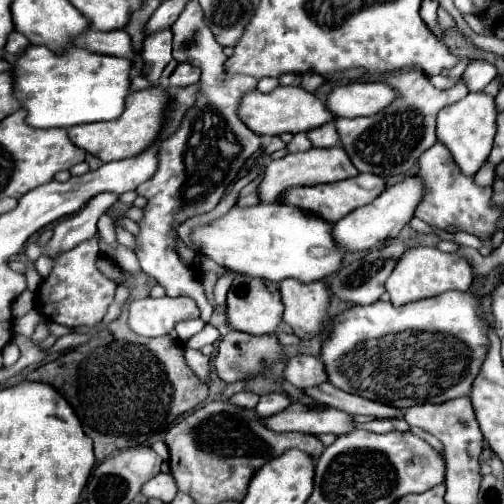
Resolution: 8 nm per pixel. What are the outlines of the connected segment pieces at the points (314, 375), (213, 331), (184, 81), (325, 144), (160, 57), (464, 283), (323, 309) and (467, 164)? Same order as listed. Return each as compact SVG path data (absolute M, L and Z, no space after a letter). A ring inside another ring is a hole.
M295 356L285 366L285 380L297 386L299 390L305 390L307 386L317 386L321 382L327 382L325 366L319 358L313 356Z
M207 324L199 334L195 334L189 342L187 342L187 346L189 348L195 348L195 350L201 350L203 346L207 346L207 344L215 344L217 340L219 340L219 330L215 328L215 326L211 326L211 324Z
M179 64L175 68L175 72L171 74L171 88L185 88L185 86L193 86L199 84L201 78L201 70L191 66L191 64Z
M333 122L323 124L321 128L309 130L307 136L309 136L309 140L315 148L331 148L331 146L339 144L339 136L337 136L337 130L335 130Z
M165 28L161 32L149 34L143 42L143 52L141 52L145 60L143 74L153 86L159 84L163 68L171 62L171 38L173 38L171 28Z
M417 246L417 248L409 248L399 258L397 266L393 268L391 276L385 282L385 290L391 294L391 304L401 306L401 304L407 304L407 302L439 296L447 290L467 292L471 288L471 282L473 282L473 270L461 254L457 254L457 252L447 254L447 252L437 250L437 248Z
M283 280L279 290L285 304L283 320L293 328L295 336L307 340L319 336L329 310L329 290L325 282L301 284L295 280Z
M471 92L465 96L465 100L455 102L453 106L447 106L437 116L437 138L451 150L463 174L473 176L487 160L493 146L495 132L497 132L495 118L497 118L495 98L485 92Z

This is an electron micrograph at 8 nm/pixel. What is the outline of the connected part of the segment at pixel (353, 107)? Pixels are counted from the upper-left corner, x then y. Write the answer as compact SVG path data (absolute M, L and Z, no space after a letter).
M353 82L345 86L337 86L327 96L327 108L335 116L357 118L371 116L385 110L385 106L397 100L397 90L383 82Z

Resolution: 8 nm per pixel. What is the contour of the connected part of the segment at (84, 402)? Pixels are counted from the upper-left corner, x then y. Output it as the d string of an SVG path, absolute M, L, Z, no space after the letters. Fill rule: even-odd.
M125 308L117 320L105 326L87 344L73 348L59 360L41 366L27 376L31 382L43 382L57 388L57 392L61 392L61 396L71 404L83 424L83 432L93 440L97 462L105 460L115 450L125 450L147 442L151 436L173 426L185 412L207 400L207 386L187 366L183 348L179 348L181 342L173 338L141 338L139 346L127 346L127 334L123 334L123 314Z

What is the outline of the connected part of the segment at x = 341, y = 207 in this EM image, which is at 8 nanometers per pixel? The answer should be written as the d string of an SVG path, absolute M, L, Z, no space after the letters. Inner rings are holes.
M357 174L353 178L333 182L333 184L321 184L321 186L311 186L311 188L307 188L307 186L305 188L303 186L291 188L281 202L297 206L297 208L307 210L307 212L313 212L313 214L317 214L329 222L337 222L341 216L347 216L355 208L373 202L383 190L385 190L385 178L375 176L375 174Z

